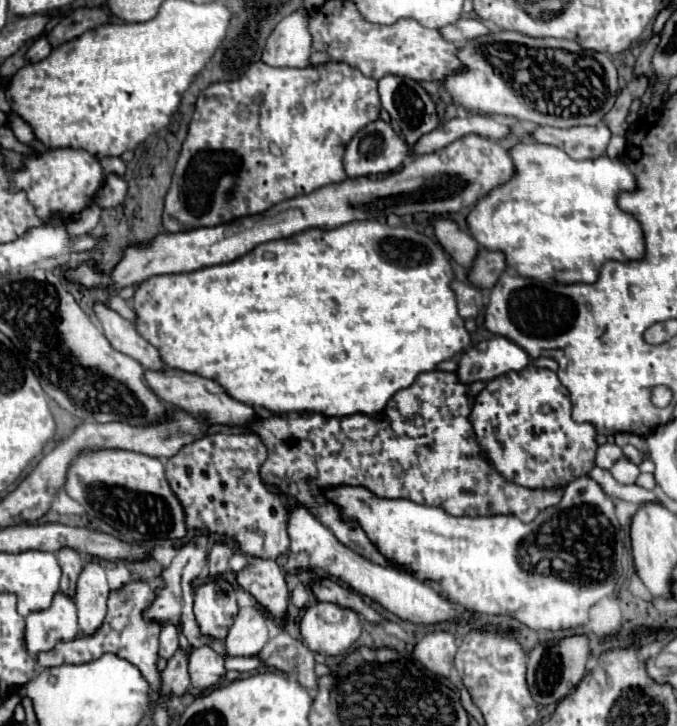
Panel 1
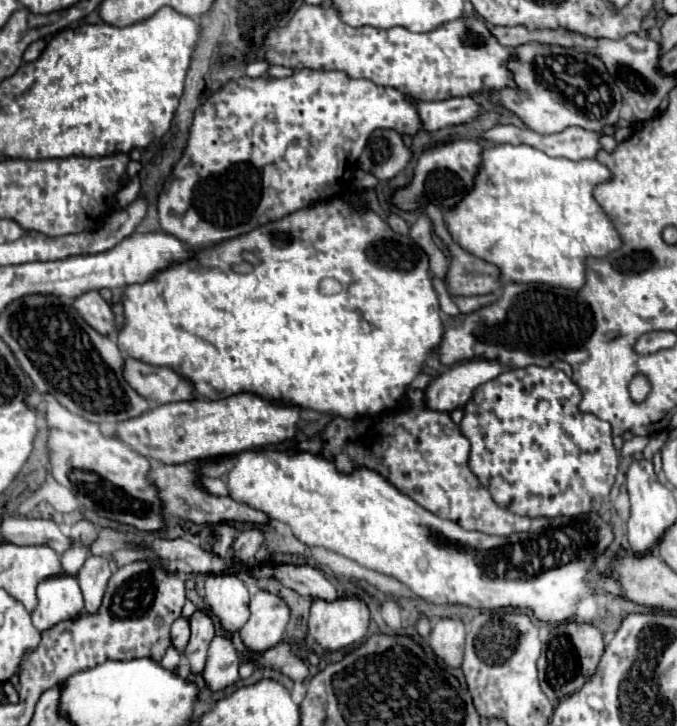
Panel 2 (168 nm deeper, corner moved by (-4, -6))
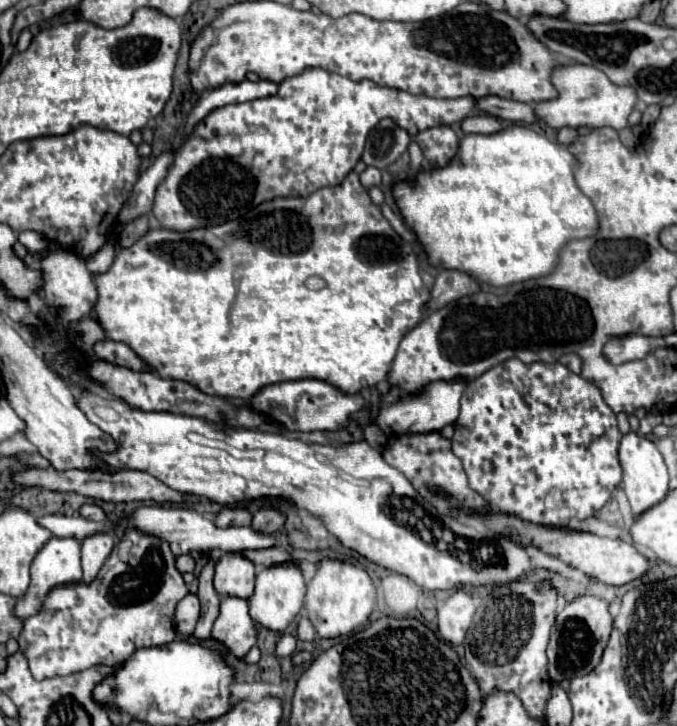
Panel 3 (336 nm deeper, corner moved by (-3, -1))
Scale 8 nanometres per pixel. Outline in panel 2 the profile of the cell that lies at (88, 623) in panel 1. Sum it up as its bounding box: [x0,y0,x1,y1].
[78,556,112,614]

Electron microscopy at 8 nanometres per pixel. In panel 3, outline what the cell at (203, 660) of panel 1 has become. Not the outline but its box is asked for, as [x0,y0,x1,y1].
[211,597,257,657]

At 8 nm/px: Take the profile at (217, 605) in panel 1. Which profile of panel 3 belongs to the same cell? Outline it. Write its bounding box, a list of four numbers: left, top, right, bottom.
[215,551,255,597]

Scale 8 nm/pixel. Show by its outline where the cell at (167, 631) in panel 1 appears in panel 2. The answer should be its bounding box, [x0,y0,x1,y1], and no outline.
[172,618,190,652]

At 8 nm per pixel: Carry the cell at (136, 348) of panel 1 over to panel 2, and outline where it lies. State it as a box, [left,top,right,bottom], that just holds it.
[74,292,122,336]

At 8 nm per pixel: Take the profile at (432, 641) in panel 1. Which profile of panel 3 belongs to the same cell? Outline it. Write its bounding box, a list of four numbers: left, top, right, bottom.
[437,589,475,645]

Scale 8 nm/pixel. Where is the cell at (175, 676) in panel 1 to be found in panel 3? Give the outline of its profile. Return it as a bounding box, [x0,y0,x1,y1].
[195,559,219,639]

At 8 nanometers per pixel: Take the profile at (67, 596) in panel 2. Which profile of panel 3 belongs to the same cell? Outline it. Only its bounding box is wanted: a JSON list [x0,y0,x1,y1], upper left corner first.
[13,537,81,617]

